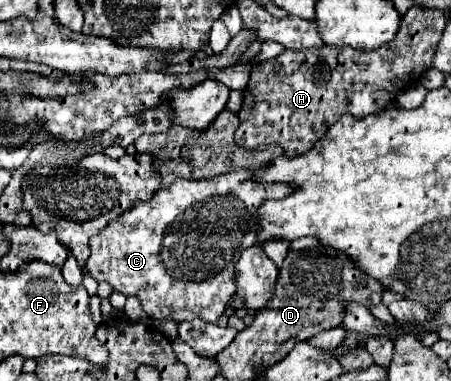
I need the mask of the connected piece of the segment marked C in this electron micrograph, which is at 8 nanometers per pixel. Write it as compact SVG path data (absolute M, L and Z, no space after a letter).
M237 170L231 174L219 174L215 178L177 178L169 186L157 190L151 200L137 202L127 214L109 222L103 232L89 240L91 256L87 268L91 276L107 280L113 290L125 296L137 296L143 310L153 320L207 320L217 322L225 312L229 298L235 294L235 262L245 248L257 244L259 236L259 208L267 200L281 200L295 190L293 184L257 182L251 170Z

